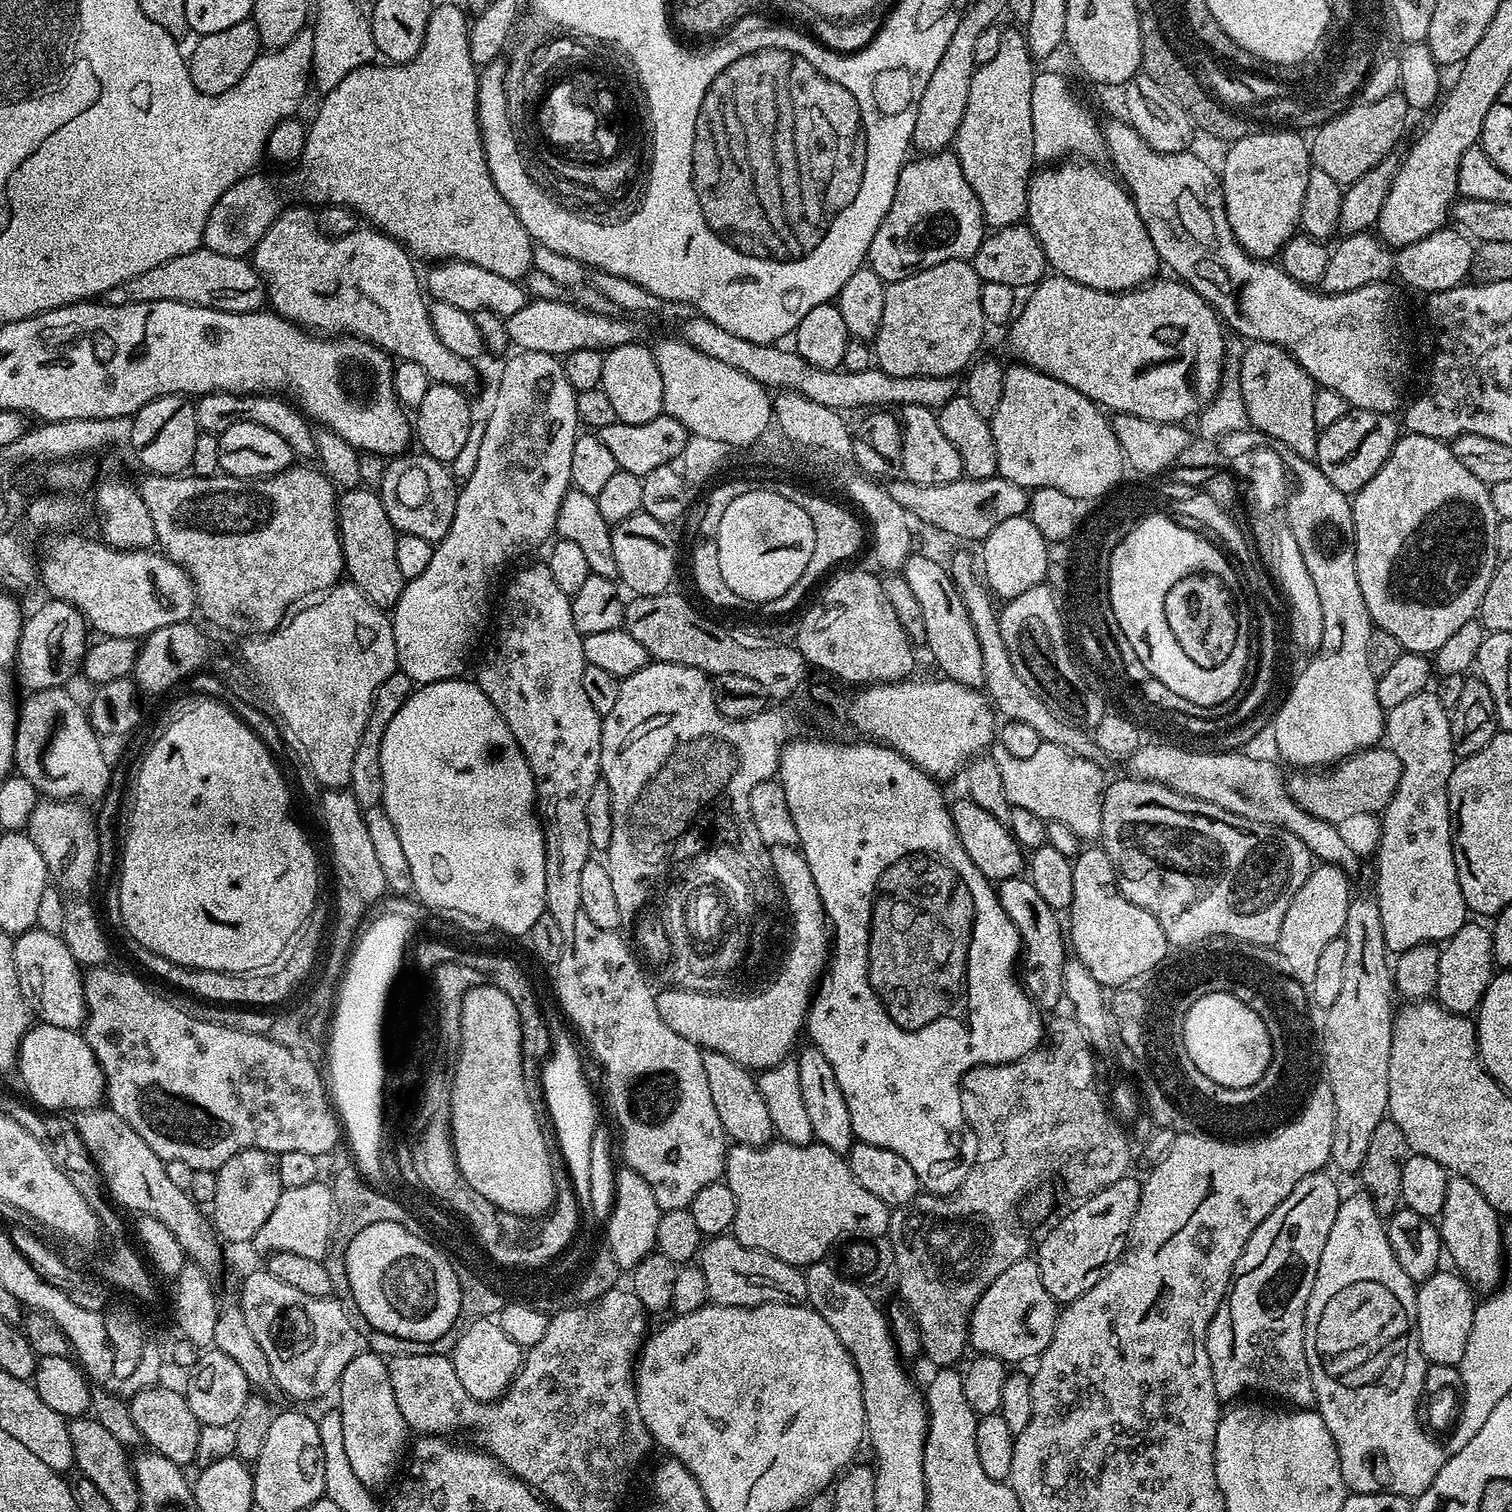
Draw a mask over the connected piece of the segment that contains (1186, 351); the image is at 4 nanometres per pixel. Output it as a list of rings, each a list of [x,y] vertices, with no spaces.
[[[1059,274],[1045,275],[1027,293],[1028,301],[1023,301],[1007,329],[1008,348],[1019,363],[1066,382],[1109,413],[1134,414],[1163,424],[1188,422],[1207,408],[1220,388],[1226,328],[1216,309],[1188,284],[1175,278],[1160,279],[1130,292],[1103,292]]]

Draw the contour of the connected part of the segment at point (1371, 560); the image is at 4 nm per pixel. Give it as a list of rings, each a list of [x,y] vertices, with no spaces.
[[[1404,434],[1394,446],[1390,458],[1386,458],[1382,470],[1378,470],[1378,474],[1374,474],[1374,478],[1370,478],[1370,482],[1366,482],[1366,486],[1362,486],[1362,490],[1355,493],[1352,500],[1352,513],[1354,514],[1358,587],[1362,589],[1362,598],[1366,598],[1366,610],[1370,614],[1373,625],[1386,630],[1386,634],[1394,634],[1394,638],[1398,638],[1405,652],[1434,654],[1447,640],[1454,638],[1455,632],[1461,626],[1466,626],[1466,622],[1477,619],[1480,603],[1490,586],[1490,578],[1496,573],[1498,563],[1494,546],[1498,517],[1494,510],[1494,502],[1490,502],[1488,489],[1489,485],[1474,478],[1474,474],[1470,474],[1470,470],[1462,466],[1460,459],[1453,454],[1451,447],[1445,441],[1435,440],[1429,436]]]

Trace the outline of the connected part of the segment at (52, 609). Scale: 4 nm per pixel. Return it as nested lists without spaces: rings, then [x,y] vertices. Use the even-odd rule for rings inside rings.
[[[45,599],[45,604],[24,621],[16,651],[14,676],[29,693],[63,688],[81,671],[84,654],[90,647],[90,629],[82,613],[65,600]]]

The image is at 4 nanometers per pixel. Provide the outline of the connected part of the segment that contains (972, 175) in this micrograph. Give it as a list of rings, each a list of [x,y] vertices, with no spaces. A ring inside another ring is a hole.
[[[1023,31],[1004,32],[1002,47],[990,62],[979,65],[970,82],[970,98],[966,98],[966,114],[954,141],[954,151],[970,182],[970,190],[978,194],[985,225],[989,229],[1008,228],[1028,215],[1028,185],[1034,175],[1034,118],[1032,87],[1038,75],[1032,69],[1034,57]]]

